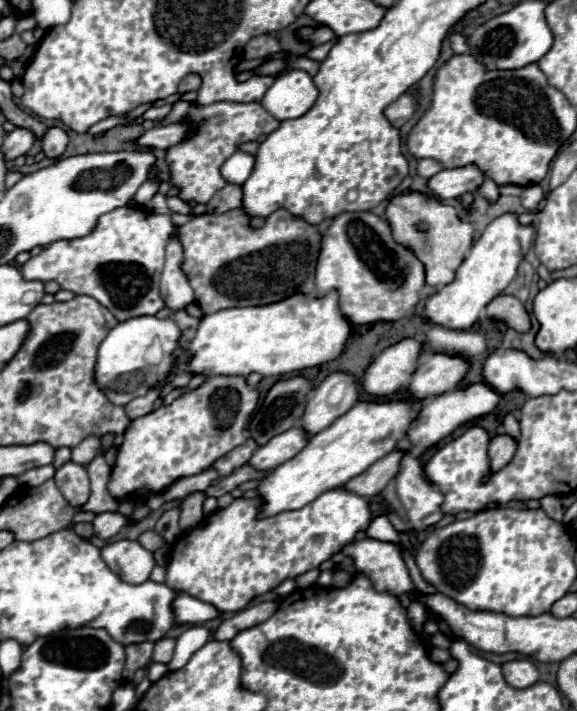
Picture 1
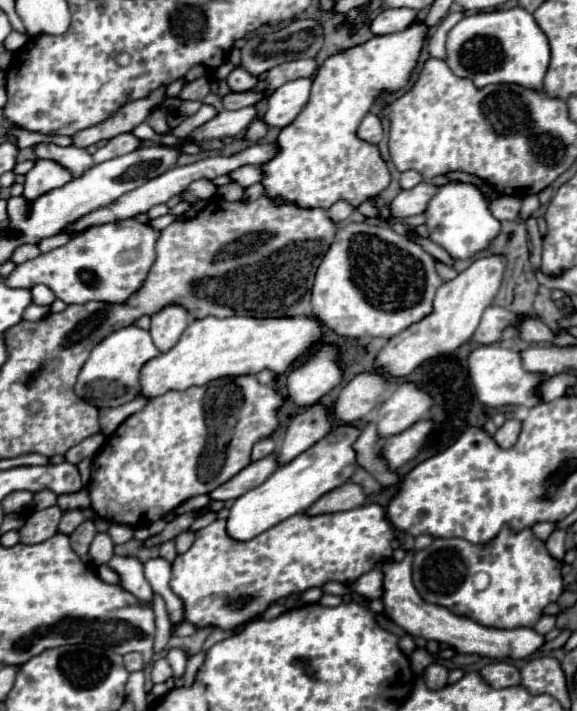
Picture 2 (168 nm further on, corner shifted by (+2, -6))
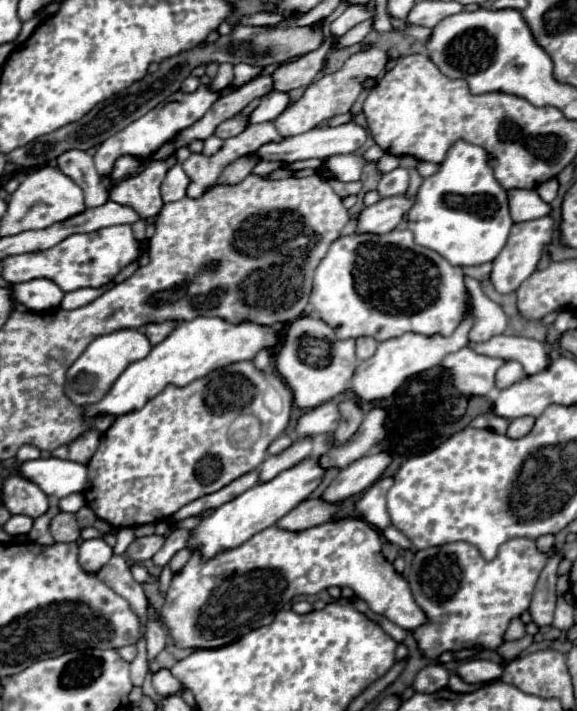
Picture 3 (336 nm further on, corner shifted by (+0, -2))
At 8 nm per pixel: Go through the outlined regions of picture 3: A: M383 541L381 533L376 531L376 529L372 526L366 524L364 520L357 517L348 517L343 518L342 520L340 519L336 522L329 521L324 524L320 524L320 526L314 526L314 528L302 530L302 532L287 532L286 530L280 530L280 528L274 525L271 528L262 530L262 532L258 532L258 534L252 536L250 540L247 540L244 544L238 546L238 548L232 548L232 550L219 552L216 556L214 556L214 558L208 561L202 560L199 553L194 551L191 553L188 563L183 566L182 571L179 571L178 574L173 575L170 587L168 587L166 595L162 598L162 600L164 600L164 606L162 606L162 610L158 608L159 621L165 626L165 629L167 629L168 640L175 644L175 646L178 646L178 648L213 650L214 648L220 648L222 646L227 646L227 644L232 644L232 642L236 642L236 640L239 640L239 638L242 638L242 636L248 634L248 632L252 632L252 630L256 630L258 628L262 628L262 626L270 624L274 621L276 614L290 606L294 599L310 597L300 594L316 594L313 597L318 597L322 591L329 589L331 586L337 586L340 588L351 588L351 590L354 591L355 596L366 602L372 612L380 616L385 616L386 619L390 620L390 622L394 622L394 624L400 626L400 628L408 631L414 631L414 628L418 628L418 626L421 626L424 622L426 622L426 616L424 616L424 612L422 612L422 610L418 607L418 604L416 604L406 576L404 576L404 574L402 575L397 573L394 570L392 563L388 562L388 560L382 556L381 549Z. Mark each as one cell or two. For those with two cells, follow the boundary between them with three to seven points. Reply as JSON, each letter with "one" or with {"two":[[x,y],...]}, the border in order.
{"A":"one"}

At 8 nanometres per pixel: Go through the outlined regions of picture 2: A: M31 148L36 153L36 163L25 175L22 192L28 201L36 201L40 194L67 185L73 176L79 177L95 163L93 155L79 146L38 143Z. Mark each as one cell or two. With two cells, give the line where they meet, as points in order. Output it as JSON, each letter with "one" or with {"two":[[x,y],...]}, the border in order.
{"A":{"two":[[36,159],[38,157],[53,159],[63,165],[73,175]]}}

